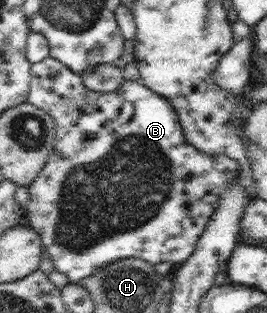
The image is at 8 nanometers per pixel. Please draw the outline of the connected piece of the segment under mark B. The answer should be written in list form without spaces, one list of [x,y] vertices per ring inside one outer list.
[[[46,57],[39,63],[32,63],[30,69],[31,79],[27,102],[32,103],[37,109],[42,109],[51,114],[56,123],[56,136],[53,142],[53,151],[40,174],[30,183],[29,201],[24,205],[24,219],[40,236],[45,255],[52,261],[55,270],[65,273],[70,283],[81,284],[85,278],[101,271],[109,263],[119,259],[140,258],[153,266],[158,263],[169,262],[175,267],[185,262],[197,248],[201,233],[217,209],[221,194],[228,185],[236,181],[241,173],[241,165],[236,159],[228,155],[211,155],[203,153],[186,142],[182,125],[179,123],[178,113],[174,107],[158,93],[145,87],[140,81],[126,79],[124,84],[113,93],[101,93],[89,89],[80,75],[75,75],[69,67],[54,57]]]

